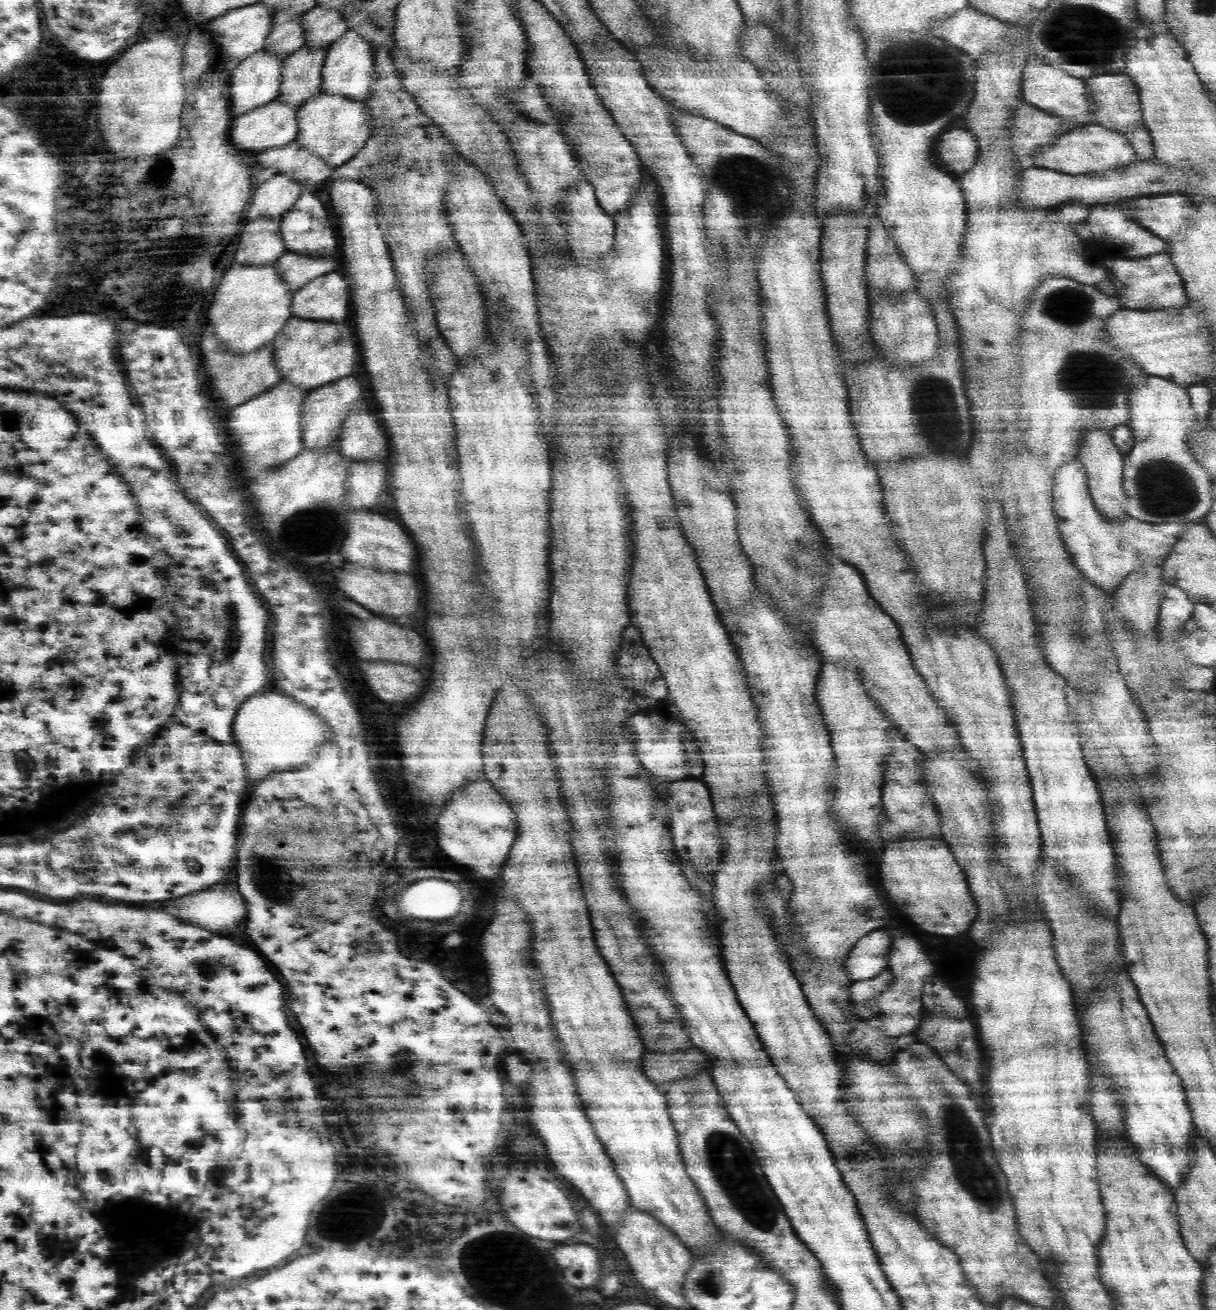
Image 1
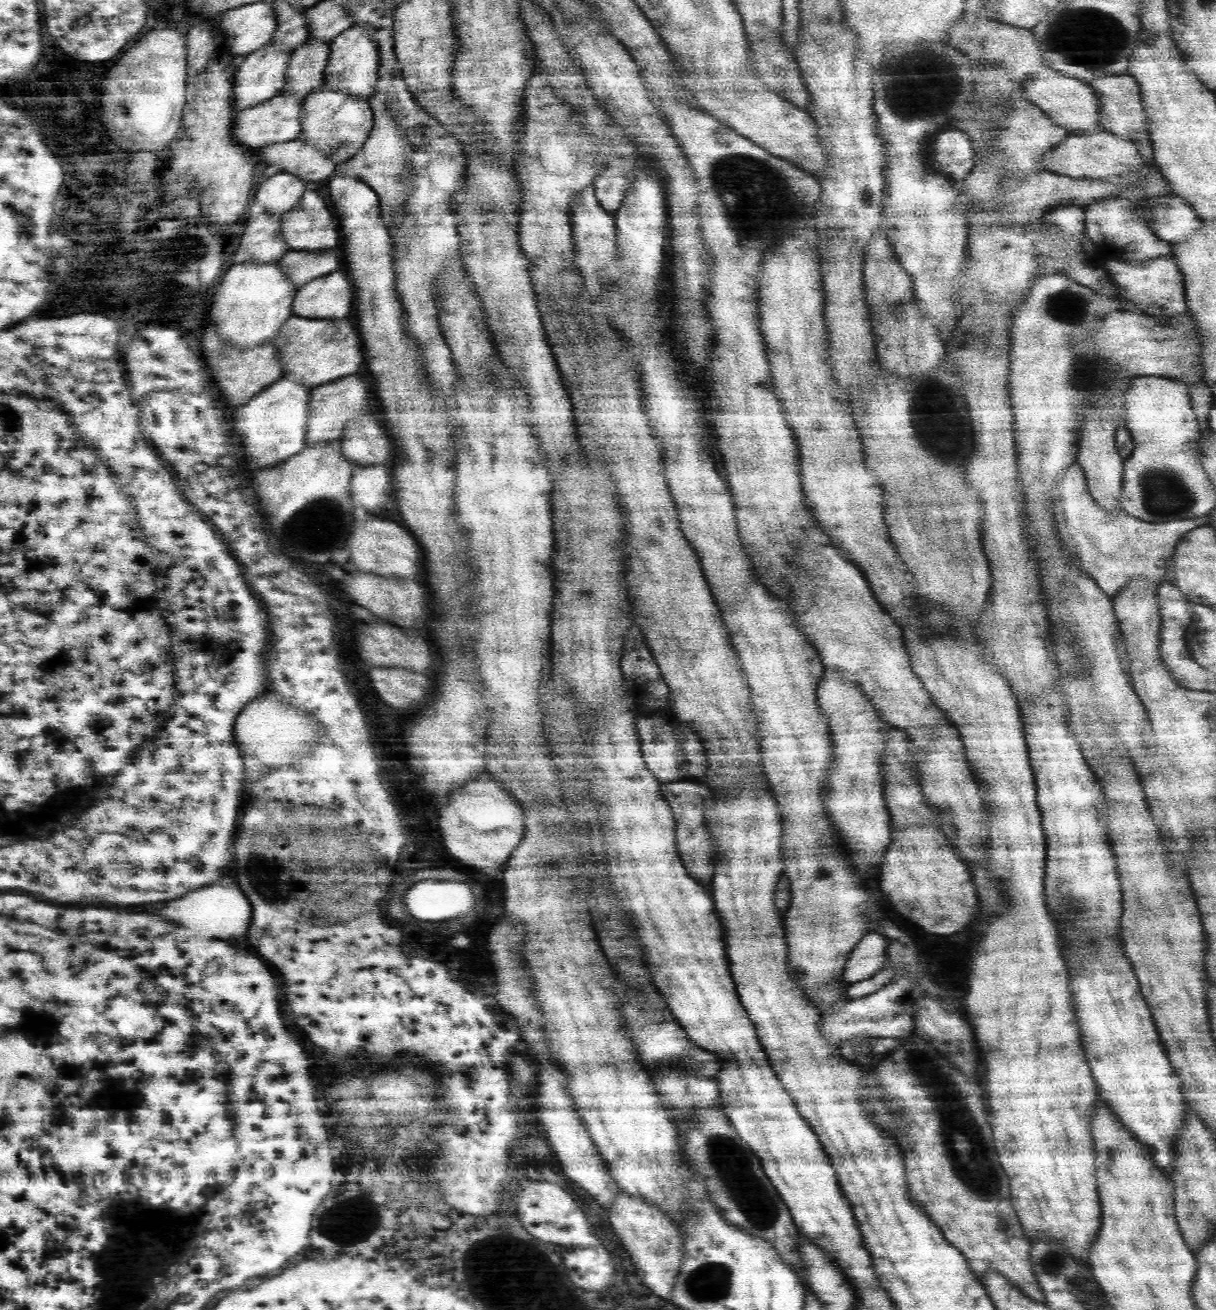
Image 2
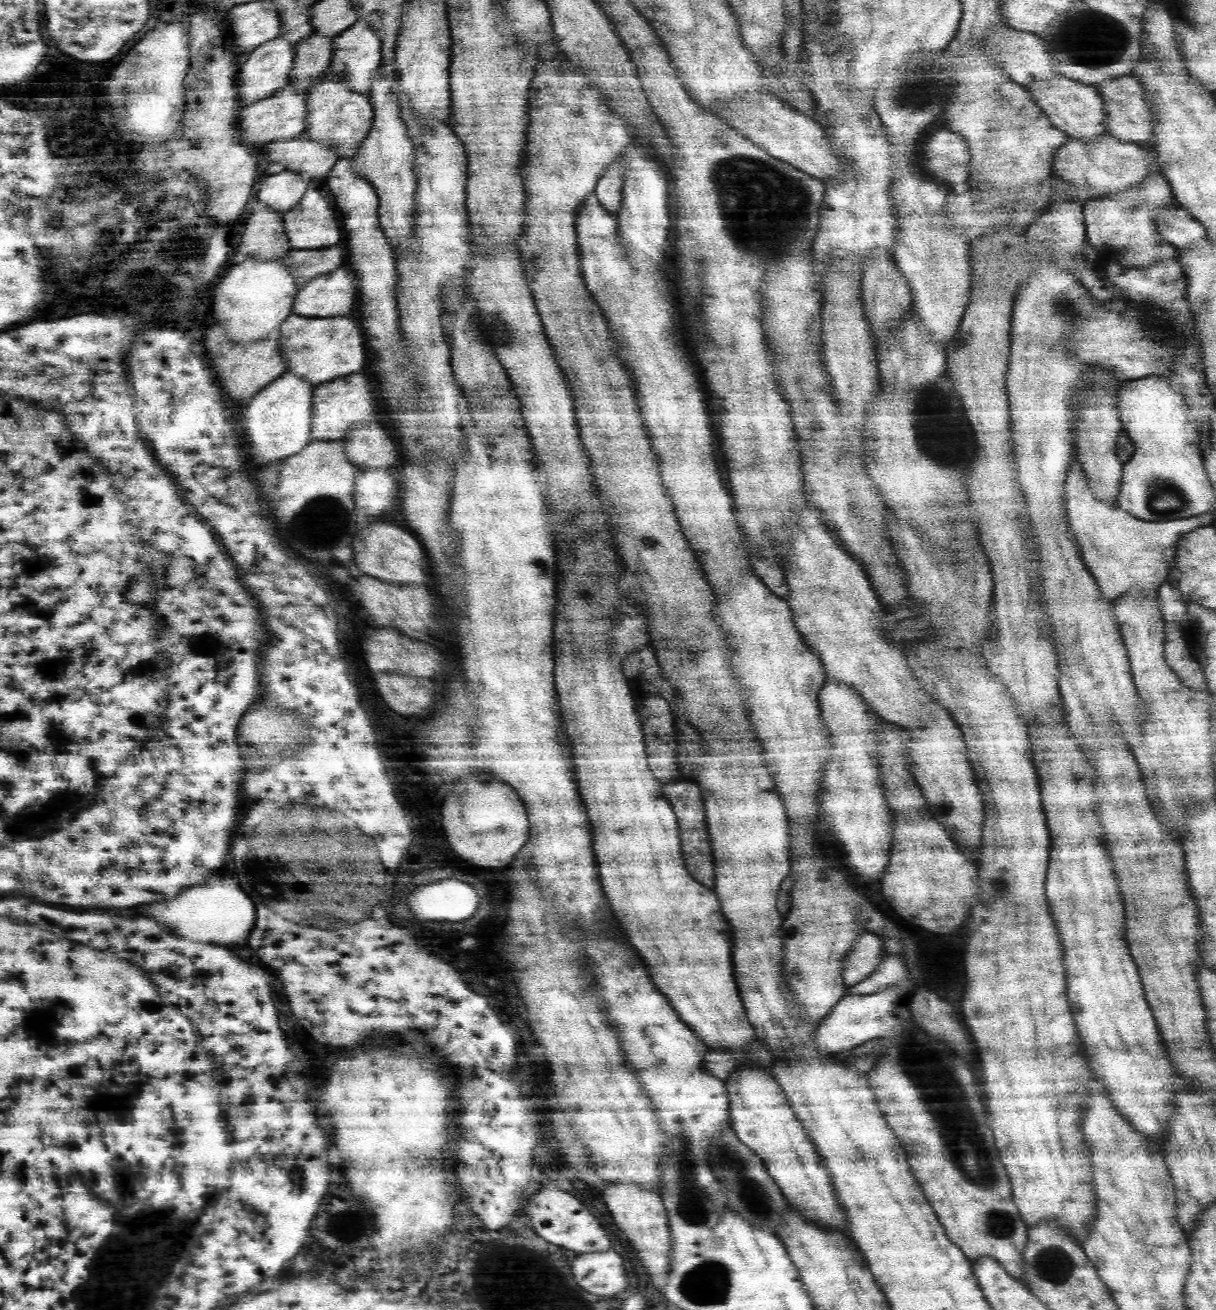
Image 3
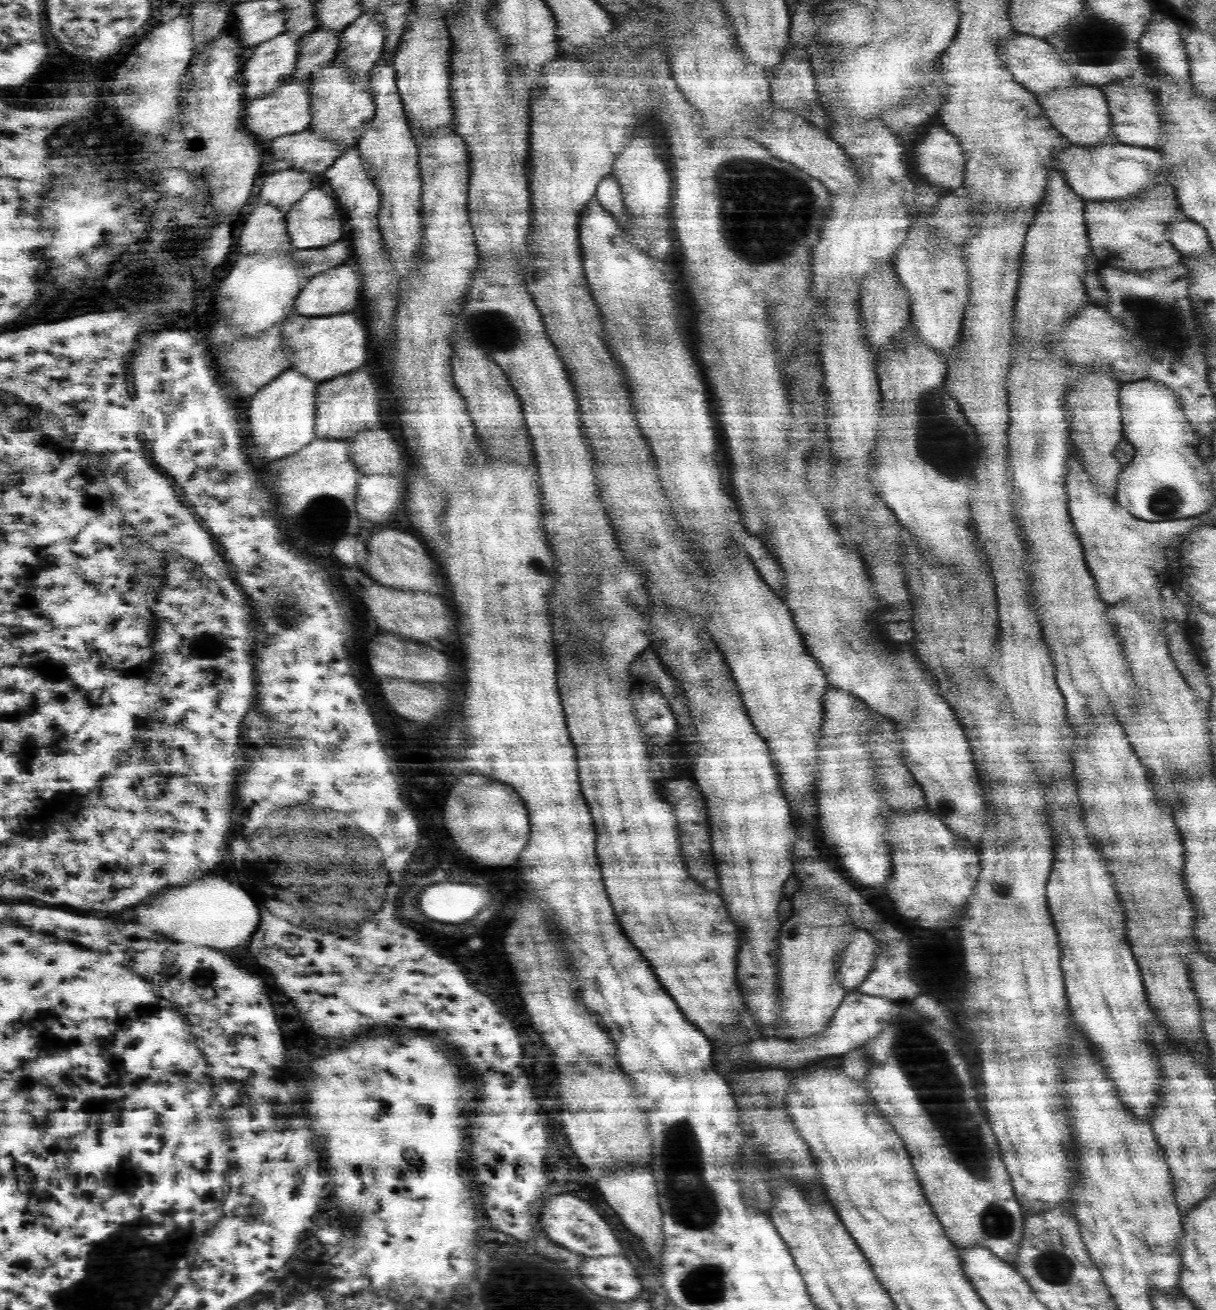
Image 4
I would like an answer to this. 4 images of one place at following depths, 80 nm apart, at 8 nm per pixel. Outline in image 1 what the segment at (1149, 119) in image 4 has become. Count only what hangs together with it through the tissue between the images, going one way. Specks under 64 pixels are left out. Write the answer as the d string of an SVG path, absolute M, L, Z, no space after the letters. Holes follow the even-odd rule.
M1125 72L1100 74L1084 83L1095 123L1119 133L1126 126L1143 124L1137 88Z

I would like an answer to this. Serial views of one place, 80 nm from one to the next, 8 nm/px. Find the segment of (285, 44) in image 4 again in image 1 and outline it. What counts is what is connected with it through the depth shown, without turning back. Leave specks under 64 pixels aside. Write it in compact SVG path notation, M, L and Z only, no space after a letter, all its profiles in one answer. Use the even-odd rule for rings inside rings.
M266 50L251 54L232 72L232 114L249 113L278 99L284 58Z

